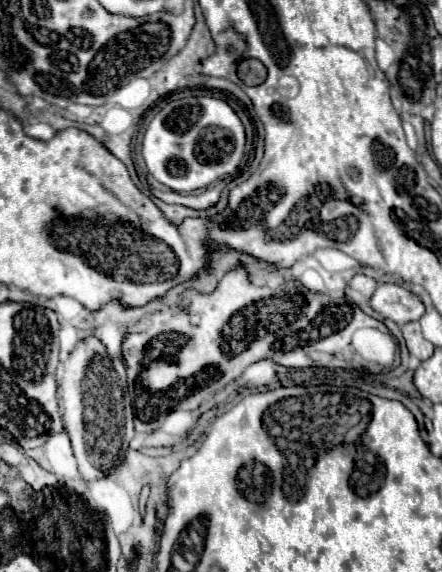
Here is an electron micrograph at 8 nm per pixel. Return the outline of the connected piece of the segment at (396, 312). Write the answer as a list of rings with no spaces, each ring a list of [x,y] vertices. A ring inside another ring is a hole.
[[[381,284],[371,298],[371,308],[397,324],[415,322],[425,314],[423,302],[399,284]]]

